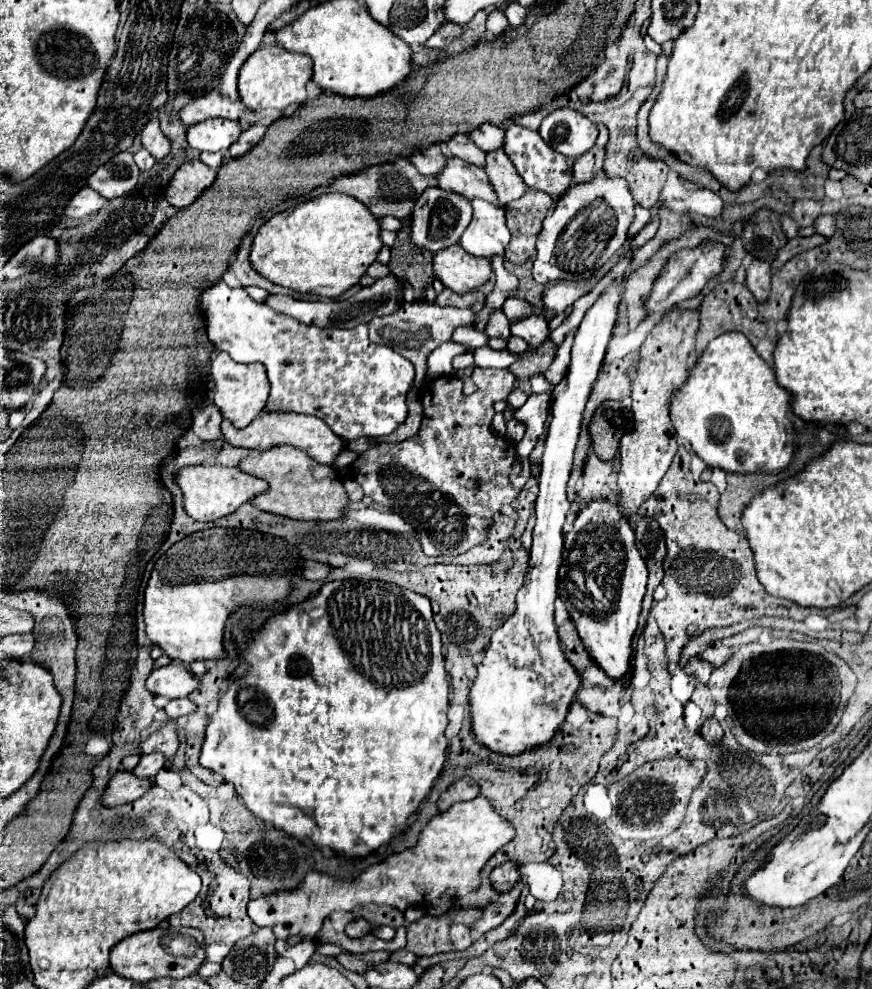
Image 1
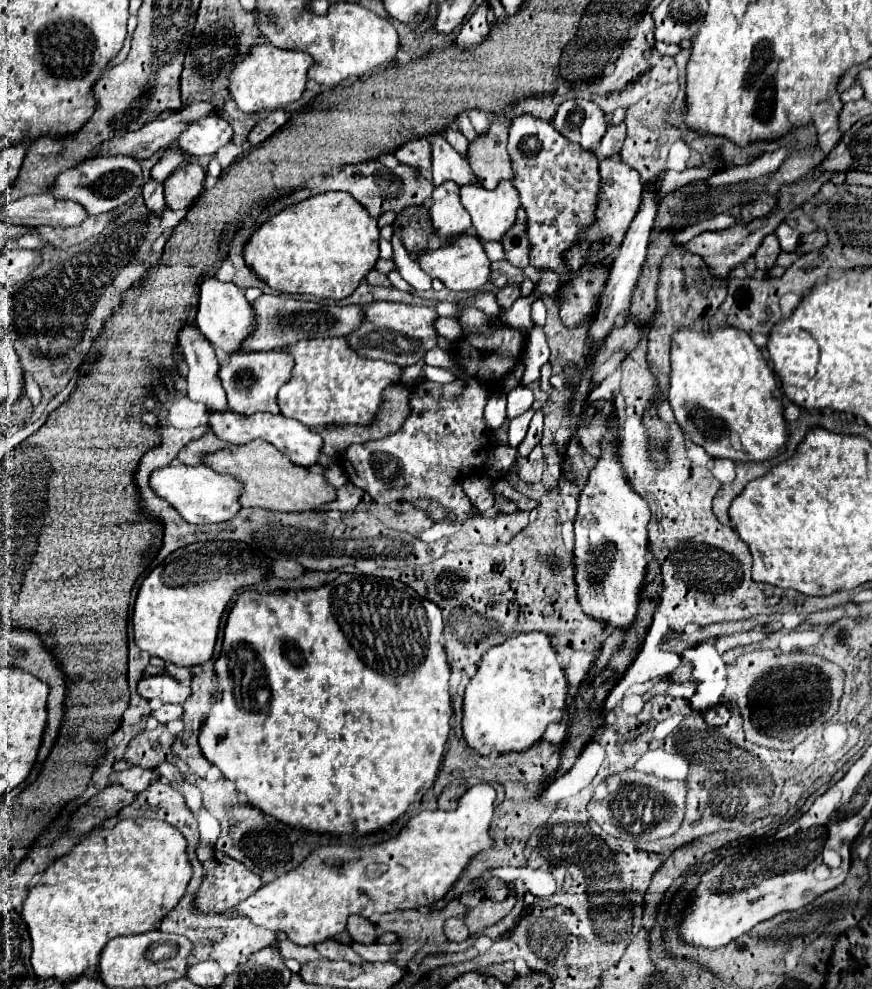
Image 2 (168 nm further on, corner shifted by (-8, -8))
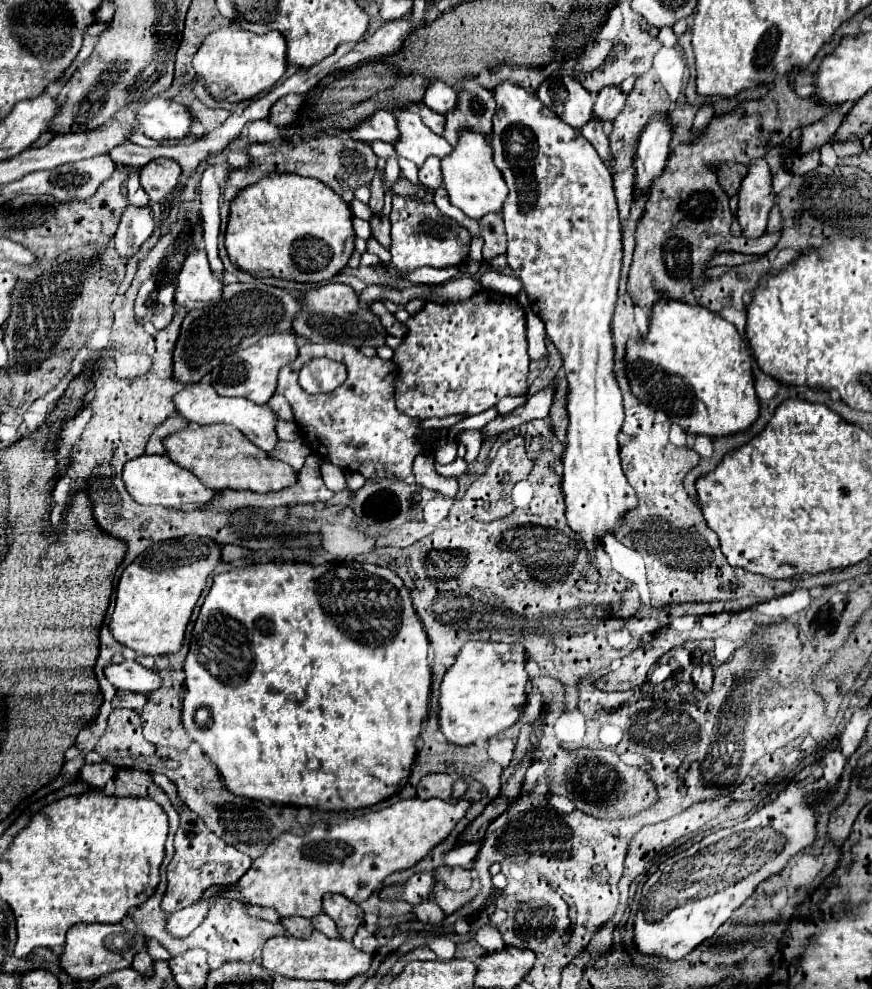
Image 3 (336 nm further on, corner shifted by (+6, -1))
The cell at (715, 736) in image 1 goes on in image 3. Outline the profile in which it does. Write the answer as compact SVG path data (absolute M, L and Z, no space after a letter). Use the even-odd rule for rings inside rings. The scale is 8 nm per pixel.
M708 662L698 664L692 672L692 684L696 686L698 692L704 692L704 694L708 694L712 690L712 678L714 678L714 672Z

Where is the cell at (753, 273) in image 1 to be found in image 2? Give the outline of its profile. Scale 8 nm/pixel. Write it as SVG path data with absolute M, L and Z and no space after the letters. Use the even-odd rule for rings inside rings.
M776 233L766 235L766 237L764 237L764 241L760 243L758 251L754 253L756 267L758 267L760 271L764 271L764 273L766 273L766 271L776 263L776 257L778 257L778 253L780 253L780 251L782 251L782 249L780 249L780 243L778 243Z

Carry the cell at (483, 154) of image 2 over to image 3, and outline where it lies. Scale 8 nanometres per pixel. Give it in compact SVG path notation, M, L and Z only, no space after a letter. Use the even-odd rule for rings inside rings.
M466 78L462 82L462 92L458 94L458 108L446 116L444 138L454 146L458 144L458 130L468 126L474 132L482 132L486 140L492 136L492 116L496 102L492 92L478 84L476 78Z

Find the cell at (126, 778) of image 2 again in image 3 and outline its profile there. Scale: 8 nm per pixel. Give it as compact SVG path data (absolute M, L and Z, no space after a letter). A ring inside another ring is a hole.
M100 762L100 764L86 764L82 770L80 770L80 780L88 782L90 786L94 788L104 788L106 782L114 780L116 776L116 766L110 764L110 762Z

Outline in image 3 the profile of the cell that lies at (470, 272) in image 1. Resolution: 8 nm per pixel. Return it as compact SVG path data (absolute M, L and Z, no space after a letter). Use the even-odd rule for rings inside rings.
M394 196L392 200L392 264L388 272L396 276L396 272L410 272L422 266L432 268L452 268L462 266L470 250L470 234L460 228L454 220L442 216L442 212L434 204L422 204L412 198Z

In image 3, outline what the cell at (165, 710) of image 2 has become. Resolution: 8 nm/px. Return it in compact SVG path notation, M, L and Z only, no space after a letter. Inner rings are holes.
M118 692L116 698L112 700L112 708L132 708L132 710L142 710L142 704L146 704L144 694L134 694L134 692Z

